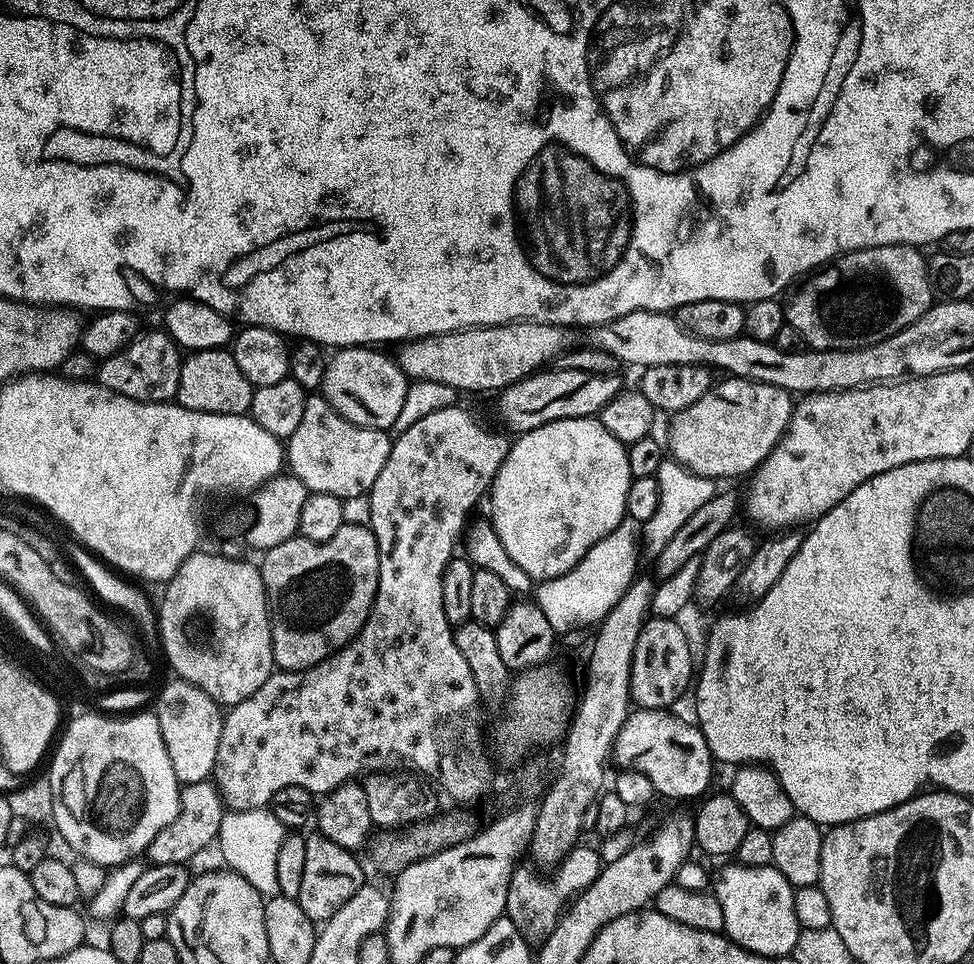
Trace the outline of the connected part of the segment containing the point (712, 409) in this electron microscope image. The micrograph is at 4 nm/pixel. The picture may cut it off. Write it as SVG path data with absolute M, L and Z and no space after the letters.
M724 378L694 406L675 413L668 428L666 448L676 460L700 476L744 476L755 473L792 421L793 393L769 384Z

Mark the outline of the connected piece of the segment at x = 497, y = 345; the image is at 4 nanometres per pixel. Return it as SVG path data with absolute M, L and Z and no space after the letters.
M521 320L514 324L491 324L485 328L462 328L459 332L447 332L441 336L426 336L422 340L410 340L399 345L398 363L404 375L412 380L434 380L464 392L496 392L531 376L557 357L561 329L554 324L539 324L533 320Z

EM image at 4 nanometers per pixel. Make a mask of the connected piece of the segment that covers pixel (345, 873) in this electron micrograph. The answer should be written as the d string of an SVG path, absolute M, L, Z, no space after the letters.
M319 834L309 835L306 839L306 867L302 870L302 890L299 894L302 910L306 910L306 918L314 922L323 922L334 918L350 898L366 882L364 868L359 864L357 853L338 846L330 838Z

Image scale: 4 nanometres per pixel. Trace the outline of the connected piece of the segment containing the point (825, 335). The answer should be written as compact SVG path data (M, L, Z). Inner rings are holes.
M891 244L890 246L882 246L881 248L863 248L857 252L845 252L842 256L837 256L834 260L829 260L827 264L821 264L818 268L813 268L799 281L796 293L792 296L792 301L786 304L786 322L790 326L794 326L794 330L798 330L801 341L809 349L821 352L822 350L854 350L855 348L865 348L871 344L882 342L886 338L890 338L894 334L898 334L898 330L902 330L906 326L910 326L918 318L922 318L922 314L926 314L926 310L931 308L934 303L934 289L932 287L932 275L928 272L928 260L923 256L919 247L911 244Z

